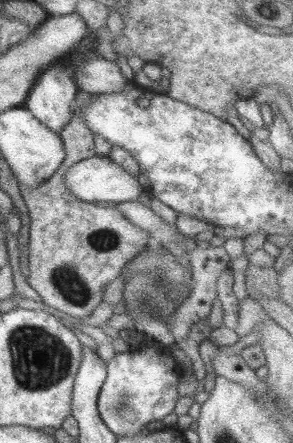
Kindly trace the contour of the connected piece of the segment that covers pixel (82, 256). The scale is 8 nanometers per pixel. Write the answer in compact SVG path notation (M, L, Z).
M72 116L69 123L58 132L61 137L64 157L57 170L41 186L27 190L18 186L30 220L28 242L27 283L41 297L41 302L60 310L73 318L85 318L102 301L104 289L120 274L121 267L132 259L145 245L152 243L148 232L131 224L110 204L86 203L75 199L65 190L63 174L71 164L95 155L92 132L79 116Z

